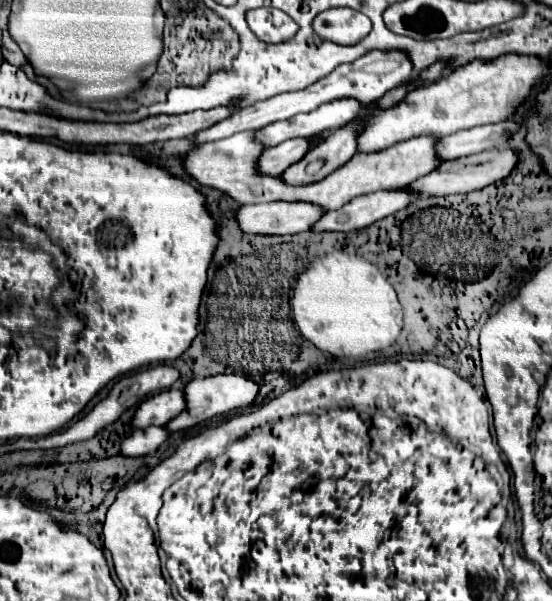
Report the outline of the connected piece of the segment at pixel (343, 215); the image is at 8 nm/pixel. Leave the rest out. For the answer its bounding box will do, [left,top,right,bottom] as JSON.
[314,187,418,231]

